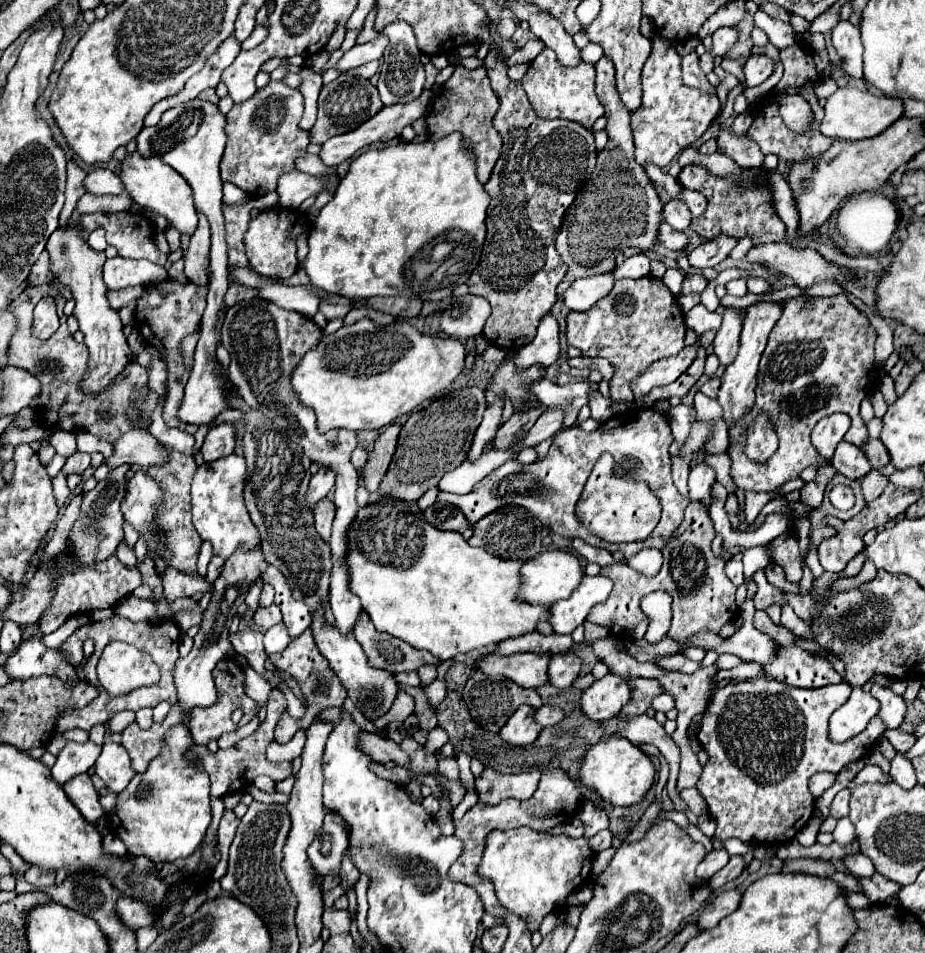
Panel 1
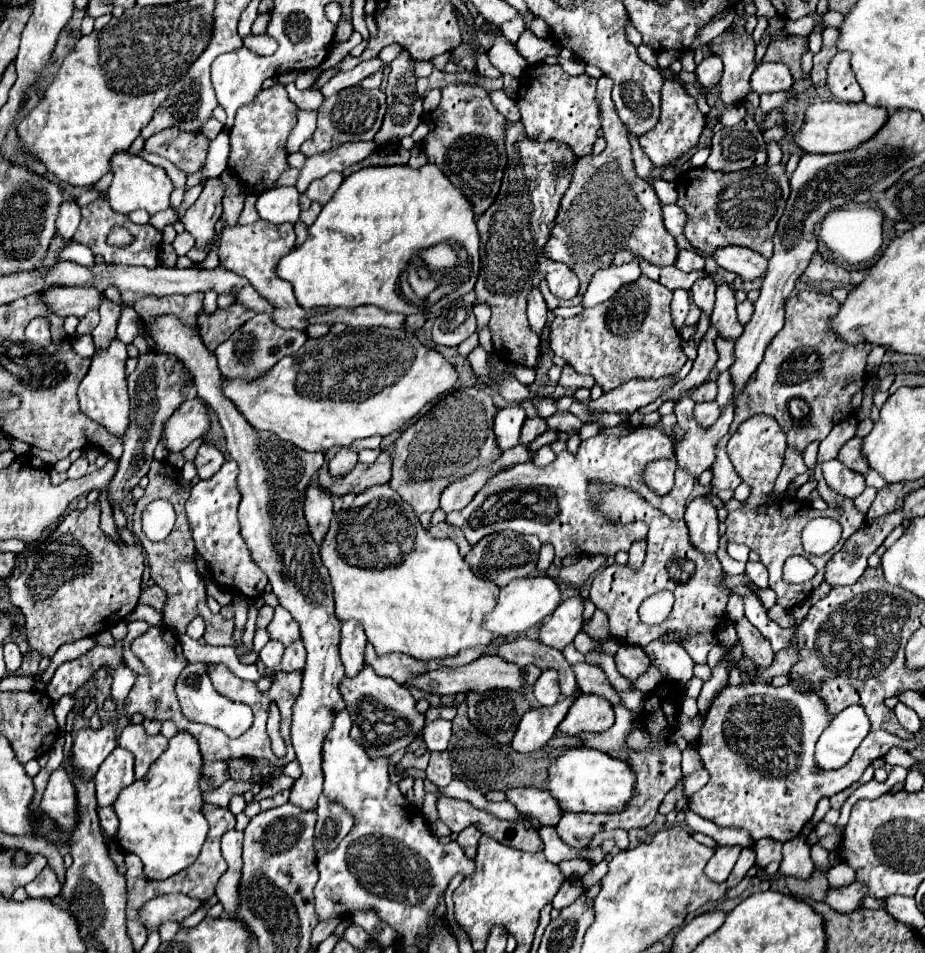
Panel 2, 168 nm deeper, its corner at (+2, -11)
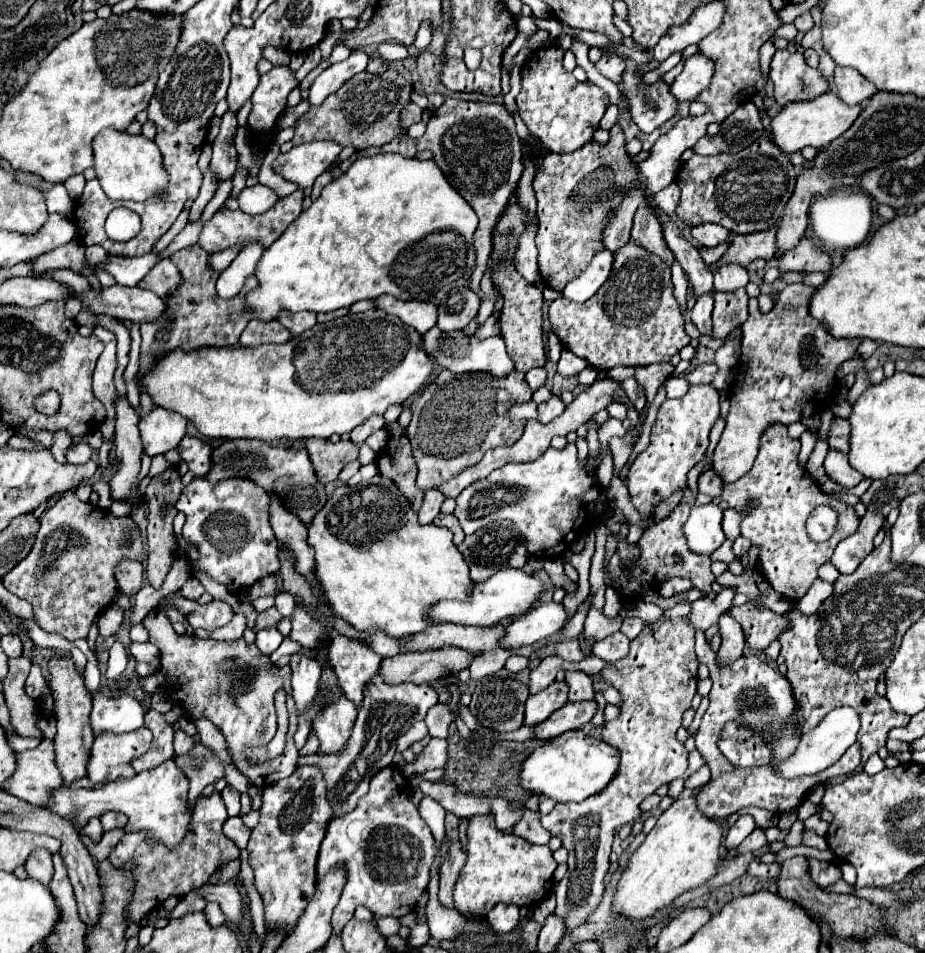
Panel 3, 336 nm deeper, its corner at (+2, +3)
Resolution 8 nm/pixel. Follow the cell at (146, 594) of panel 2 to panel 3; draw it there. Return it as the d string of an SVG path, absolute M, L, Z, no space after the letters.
M121 562L117 568L117 582L119 590L127 596L133 596L143 586L143 566L139 562Z

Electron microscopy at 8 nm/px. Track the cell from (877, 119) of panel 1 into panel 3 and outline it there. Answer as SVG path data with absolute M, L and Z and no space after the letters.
M825 92L819 98L813 100L805 100L805 102L791 102L789 106L785 106L771 122L773 128L773 142L785 152L799 152L805 146L815 146L815 148L823 148L827 146L831 140L835 140L837 136L841 136L843 132L847 132L851 128L851 124L857 120L857 116L863 112L863 104L855 104L849 106L845 104L837 94L833 92Z

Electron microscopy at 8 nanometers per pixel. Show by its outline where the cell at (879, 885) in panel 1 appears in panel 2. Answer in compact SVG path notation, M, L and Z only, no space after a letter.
M853 882L849 886L841 886L841 888L829 888L827 890L827 896L825 896L825 902L841 912L841 914L847 914L847 912L853 912L859 908L859 902L861 898L867 896L867 890L865 890L865 884L859 884L859 882Z

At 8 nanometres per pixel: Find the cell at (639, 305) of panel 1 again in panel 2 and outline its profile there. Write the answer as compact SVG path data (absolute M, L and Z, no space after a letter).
M641 276L617 290L613 300L587 308L573 318L555 318L549 326L549 346L555 356L571 364L579 374L591 374L609 392L633 378L677 374L687 362L681 350L681 336L671 322L673 292Z

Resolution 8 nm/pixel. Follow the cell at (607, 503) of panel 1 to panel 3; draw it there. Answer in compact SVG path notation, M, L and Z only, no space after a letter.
M679 504L663 522L653 524L649 528L649 532L645 532L643 538L637 542L639 558L635 558L631 568L627 568L627 570L623 570L623 562L621 562L619 552L617 550L613 552L605 570L607 570L607 576L611 580L611 588L619 594L623 604L627 604L627 600L639 598L647 590L659 590L659 586L663 582L667 582L669 578L687 578L687 580L691 580L693 588L701 590L703 596L709 596L711 584L715 580L715 576L709 570L711 558L703 556L703 554L695 554L689 550L685 534L683 534L683 524L685 524L687 516L689 516L689 504Z

